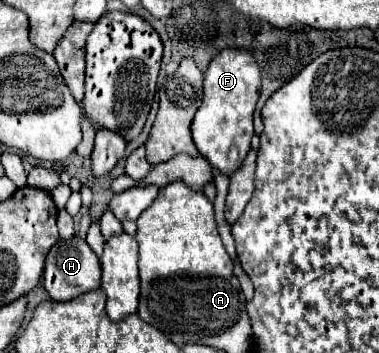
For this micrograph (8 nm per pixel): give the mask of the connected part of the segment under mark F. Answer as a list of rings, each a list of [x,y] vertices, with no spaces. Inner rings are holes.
[[[226,48],[212,58],[204,72],[204,98],[192,120],[192,138],[198,152],[210,162],[214,172],[224,176],[234,174],[250,152],[250,140],[254,136],[252,114],[260,96],[258,90],[260,70],[248,50]]]

